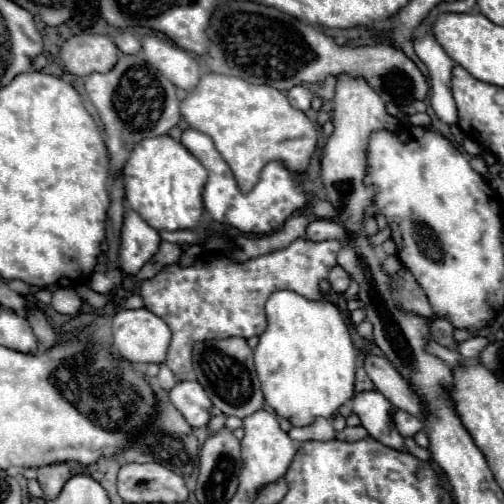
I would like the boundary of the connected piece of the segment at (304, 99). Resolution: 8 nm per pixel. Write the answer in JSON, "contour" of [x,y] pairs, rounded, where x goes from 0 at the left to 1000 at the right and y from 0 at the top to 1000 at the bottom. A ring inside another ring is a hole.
{"contour":[[[585,169],[581,177],[569,181],[569,192],[573,192],[573,204],[585,212],[585,216],[597,216],[597,220],[609,220],[617,212],[617,185],[609,181],[609,173],[601,169]]]}

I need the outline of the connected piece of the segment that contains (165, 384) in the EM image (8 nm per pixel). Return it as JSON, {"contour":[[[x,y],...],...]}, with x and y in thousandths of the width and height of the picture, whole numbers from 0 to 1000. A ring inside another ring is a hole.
{"contour":[[[315,724],[315,744],[308,752],[312,768],[319,768],[323,776],[335,776],[347,760],[351,760],[351,748],[343,748],[343,736],[331,728],[331,724]]]}

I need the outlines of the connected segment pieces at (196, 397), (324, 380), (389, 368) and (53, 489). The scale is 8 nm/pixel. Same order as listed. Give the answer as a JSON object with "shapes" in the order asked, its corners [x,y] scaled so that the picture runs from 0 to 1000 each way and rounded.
{"shapes":[[[[355,756],[335,776],[335,796],[363,819],[379,847],[403,847],[415,835],[419,796],[391,756]]],[[[546,577],[526,605],[530,653],[506,688],[506,732],[518,756],[526,796],[546,819],[569,831],[581,847],[609,847],[625,831],[665,831],[673,808],[704,784],[704,724],[708,692],[696,681],[688,645],[661,601],[613,597],[581,577]]],[[[720,700],[716,724],[724,728],[744,772],[756,776],[788,812],[800,812],[815,823],[835,819],[827,784],[815,776],[808,756],[780,732],[780,724],[764,708],[752,708],[740,700]]],[[[117,919],[117,923],[93,923],[93,927],[81,927],[73,931],[73,954],[85,970],[85,990],[89,994],[105,994],[113,990],[113,982],[121,978],[125,962],[133,958],[133,950],[141,946],[137,938],[137,923],[133,919]]]]}

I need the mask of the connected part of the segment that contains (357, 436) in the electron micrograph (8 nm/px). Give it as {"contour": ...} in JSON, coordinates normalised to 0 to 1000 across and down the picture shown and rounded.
{"contour":[[[685,847],[677,859],[669,859],[673,875],[688,875],[688,879],[704,879],[728,867],[728,855],[720,847]]]}

